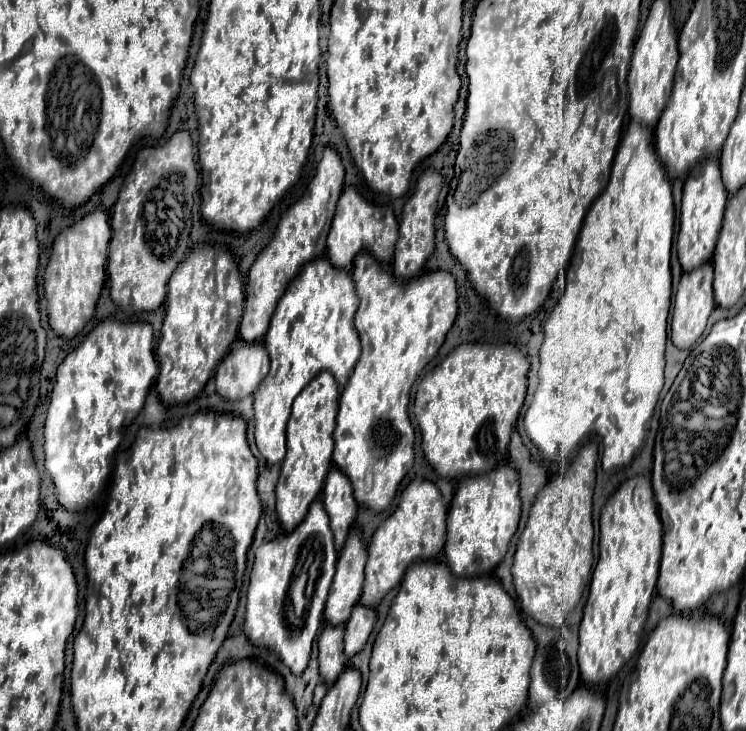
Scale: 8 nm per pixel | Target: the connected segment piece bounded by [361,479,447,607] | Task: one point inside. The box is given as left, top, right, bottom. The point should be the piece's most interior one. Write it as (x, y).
(415, 531)

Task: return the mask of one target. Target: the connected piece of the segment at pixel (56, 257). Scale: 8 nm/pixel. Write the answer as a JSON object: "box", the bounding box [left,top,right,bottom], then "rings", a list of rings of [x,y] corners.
{"box":[43,207,111,339],"rings":[[[101,207],[93,209],[89,215],[75,221],[71,227],[65,227],[55,237],[43,281],[45,281],[49,325],[59,337],[67,337],[67,339],[75,337],[85,327],[85,323],[93,317],[95,303],[99,299],[105,281],[109,239],[111,239],[109,215]]]}

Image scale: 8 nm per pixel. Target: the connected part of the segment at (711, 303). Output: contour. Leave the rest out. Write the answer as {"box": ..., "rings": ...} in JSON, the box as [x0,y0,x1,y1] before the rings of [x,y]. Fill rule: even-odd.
{"box":[671,263,715,349],"rings":[[[703,263],[699,269],[693,269],[691,273],[683,273],[681,281],[677,285],[677,293],[673,299],[673,317],[671,317],[671,341],[679,349],[691,349],[697,339],[703,335],[707,317],[715,309],[715,299],[713,299],[713,265]]]}

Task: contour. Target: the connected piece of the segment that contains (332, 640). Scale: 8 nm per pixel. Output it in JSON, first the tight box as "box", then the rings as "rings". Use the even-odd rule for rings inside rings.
{"box":[319,623,347,685],"rings":[[[327,623],[319,635],[319,667],[327,685],[331,685],[345,669],[347,655],[343,653],[343,629],[345,625]]]}

